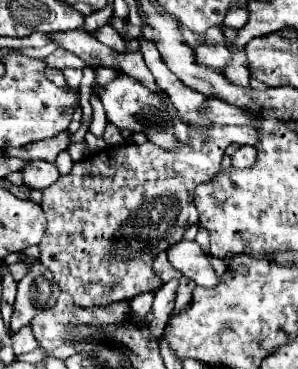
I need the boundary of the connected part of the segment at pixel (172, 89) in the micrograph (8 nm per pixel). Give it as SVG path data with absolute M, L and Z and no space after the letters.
M142 33L136 37L136 41L140 43L140 51L144 55L148 69L152 71L152 75L156 79L156 85L170 97L170 101L180 111L180 115L188 123L198 121L202 125L208 125L208 121L204 121L204 117L200 117L200 113L198 113L198 107L202 107L206 103L206 99L202 95L196 95L196 91L188 91L188 87L184 87L184 83L180 83L180 79L176 79L176 75L172 75L172 71L168 71L166 63L162 61L162 57L152 41L148 41Z

